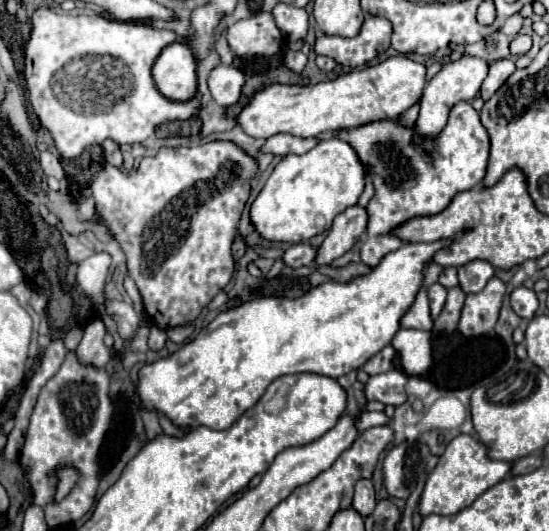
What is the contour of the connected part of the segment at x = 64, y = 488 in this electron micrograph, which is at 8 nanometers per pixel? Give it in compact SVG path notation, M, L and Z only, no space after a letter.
M65 467L59 471L59 485L57 485L57 499L63 499L73 489L73 483L77 483L77 471L71 467Z

